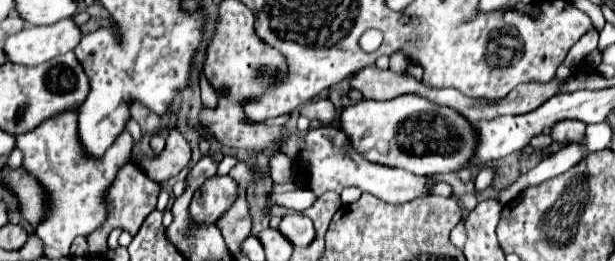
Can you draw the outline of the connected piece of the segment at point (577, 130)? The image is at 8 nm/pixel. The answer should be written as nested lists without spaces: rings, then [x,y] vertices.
[[[560,121],[560,125],[554,125],[552,139],[554,141],[566,141],[566,145],[582,145],[586,137],[586,125],[580,125],[580,121]]]

